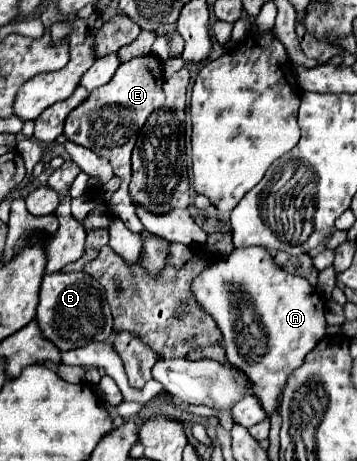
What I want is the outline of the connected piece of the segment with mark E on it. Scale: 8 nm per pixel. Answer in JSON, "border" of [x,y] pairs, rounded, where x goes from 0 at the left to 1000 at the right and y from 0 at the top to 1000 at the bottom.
{"border":[[[429,117],[361,130],[328,148],[322,165],[305,174],[300,187],[283,187],[266,200],[255,200],[249,213],[232,226],[221,226],[221,234],[210,234],[199,252],[188,252],[182,260],[188,304],[261,325],[266,334],[300,343],[317,356],[322,382],[339,386],[339,403],[314,423],[311,447],[333,464],[333,473],[350,477],[356,495],[389,508],[406,495],[378,464],[378,447],[367,443],[359,414],[367,393],[367,325],[412,252],[434,234],[445,234],[445,226],[457,226],[457,174],[462,169],[451,139]]]}

